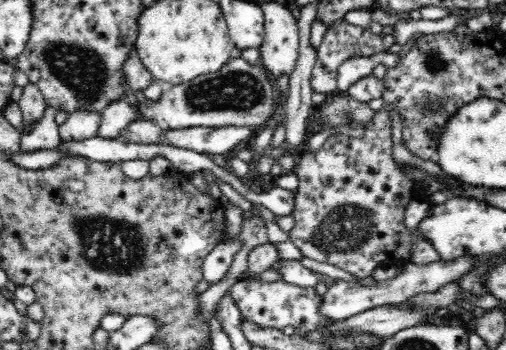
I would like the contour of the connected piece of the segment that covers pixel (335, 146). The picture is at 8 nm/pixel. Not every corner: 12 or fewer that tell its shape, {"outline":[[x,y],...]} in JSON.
{"outline":[[390,118],[299,153],[288,238],[357,278],[406,263],[423,194]]}

